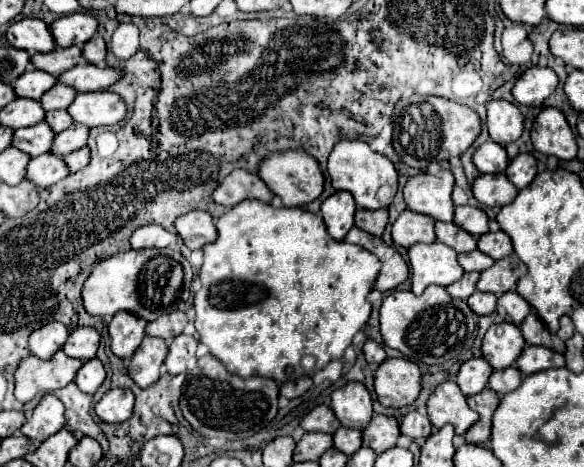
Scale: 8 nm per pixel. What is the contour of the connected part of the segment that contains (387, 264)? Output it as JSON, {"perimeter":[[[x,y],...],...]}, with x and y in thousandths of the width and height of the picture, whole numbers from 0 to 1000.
{"perimeter":[[[603,488],[589,518],[606,518],[606,522],[616,522],[620,531],[627,531],[630,540],[644,544],[654,561],[654,582],[647,587],[644,604],[640,604],[640,617],[651,621],[651,625],[668,625],[675,621],[682,608],[688,608],[695,595],[699,595],[699,570],[695,561],[688,557],[688,548],[678,540],[678,531],[664,527],[654,510],[647,505],[637,505],[623,493],[613,493],[613,488]]]}

